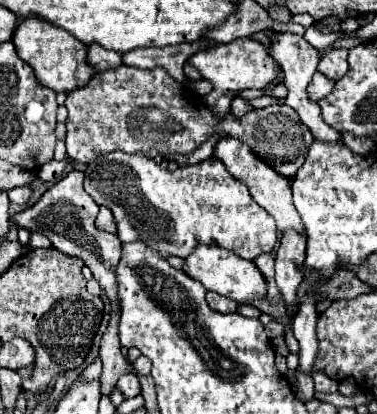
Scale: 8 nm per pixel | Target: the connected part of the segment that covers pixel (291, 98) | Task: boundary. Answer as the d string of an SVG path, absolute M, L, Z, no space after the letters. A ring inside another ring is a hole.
M273 32L271 36L269 36L269 40L271 40L271 48L269 48L269 54L281 64L281 68L283 68L283 74L285 74L285 80L283 80L283 84L287 86L287 98L285 98L285 104L287 106L291 106L297 114L299 114L299 118L301 118L301 122L313 132L313 136L317 138L317 140L323 140L323 142L341 142L341 136L339 136L339 132L337 130L333 130L329 124L325 124L325 120L321 118L321 108L319 108L319 104L317 102L311 102L309 98L307 98L307 84L311 82L311 78L313 78L313 74L317 72L317 64L319 64L319 50L315 50L303 36L299 36L299 34L277 34L277 32Z

